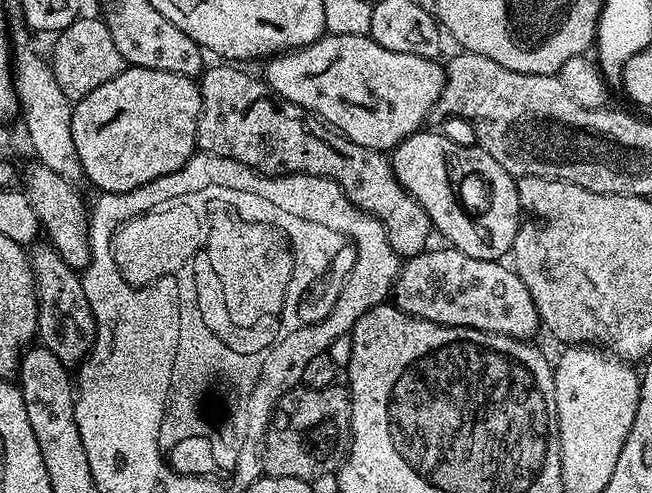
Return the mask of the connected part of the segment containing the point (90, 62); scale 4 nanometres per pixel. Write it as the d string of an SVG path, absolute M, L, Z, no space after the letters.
M87 14L76 17L70 26L66 26L61 32L55 33L52 44L52 56L50 63L54 78L66 98L71 102L86 98L90 90L98 90L102 82L110 82L118 73L124 71L126 65L122 54L118 54L118 46L114 46L114 38L110 38L110 30L104 25L103 19Z

